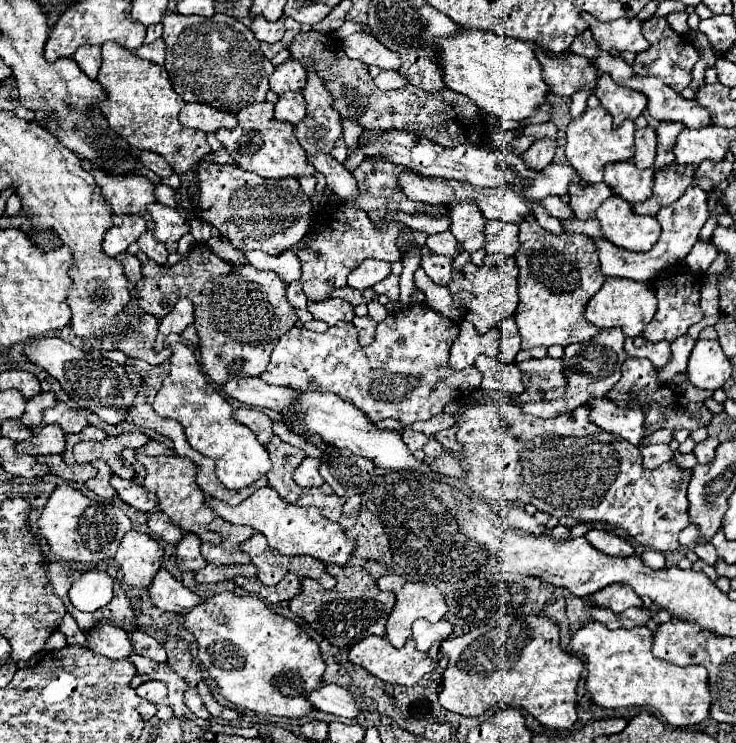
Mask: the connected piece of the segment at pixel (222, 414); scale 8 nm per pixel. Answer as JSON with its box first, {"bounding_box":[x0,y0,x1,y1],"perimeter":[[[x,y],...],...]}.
{"bounding_box":[152,342,272,490],"perimeter":[[[182,342],[172,344],[170,350],[170,372],[164,378],[162,388],[158,390],[152,404],[154,412],[162,418],[178,420],[184,426],[188,444],[216,462],[216,476],[228,490],[244,488],[256,482],[272,466],[266,448],[258,442],[256,434],[250,428],[234,420],[232,406],[210,386],[204,372],[200,370],[194,352]]]}

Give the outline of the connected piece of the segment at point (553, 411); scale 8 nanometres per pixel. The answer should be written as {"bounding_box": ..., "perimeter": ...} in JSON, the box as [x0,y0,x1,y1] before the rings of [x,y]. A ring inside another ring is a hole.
{"bounding_box":[520,330,626,418],"perimeter":[[[602,330],[600,334],[590,340],[590,342],[576,342],[576,344],[570,344],[564,348],[564,370],[568,374],[568,392],[564,398],[558,398],[558,400],[552,400],[552,402],[530,402],[530,404],[522,404],[520,410],[524,414],[530,414],[530,416],[538,416],[538,418],[556,418],[560,416],[562,412],[568,412],[568,410],[574,410],[578,406],[586,406],[588,400],[592,398],[606,398],[606,394],[610,392],[610,388],[620,380],[620,364],[622,360],[626,358],[622,354],[622,346],[602,346]]]}

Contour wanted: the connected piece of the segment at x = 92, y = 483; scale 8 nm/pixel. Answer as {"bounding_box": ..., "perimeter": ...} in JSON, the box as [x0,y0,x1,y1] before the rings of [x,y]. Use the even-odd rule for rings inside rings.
{"bounding_box":[86,460,116,498],"perimeter":[[[94,460],[92,462],[92,466],[98,470],[98,474],[96,474],[96,478],[92,478],[92,480],[88,480],[86,482],[86,486],[92,490],[92,492],[96,492],[100,498],[112,498],[112,496],[116,496],[116,490],[110,486],[110,476],[112,476],[112,470],[108,468],[108,464],[104,462],[104,460]]]}

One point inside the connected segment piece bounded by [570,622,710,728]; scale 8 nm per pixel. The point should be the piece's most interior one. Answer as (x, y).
(622, 671)

